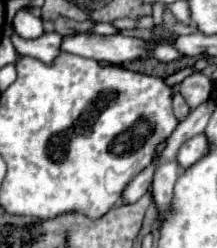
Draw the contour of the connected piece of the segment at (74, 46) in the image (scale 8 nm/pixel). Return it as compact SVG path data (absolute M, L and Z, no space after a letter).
M70 33L62 37L60 49L80 57L90 57L96 61L112 63L112 65L122 65L142 57L146 47L152 47L152 45L154 43L126 37L122 33L112 37L102 37L96 33Z

